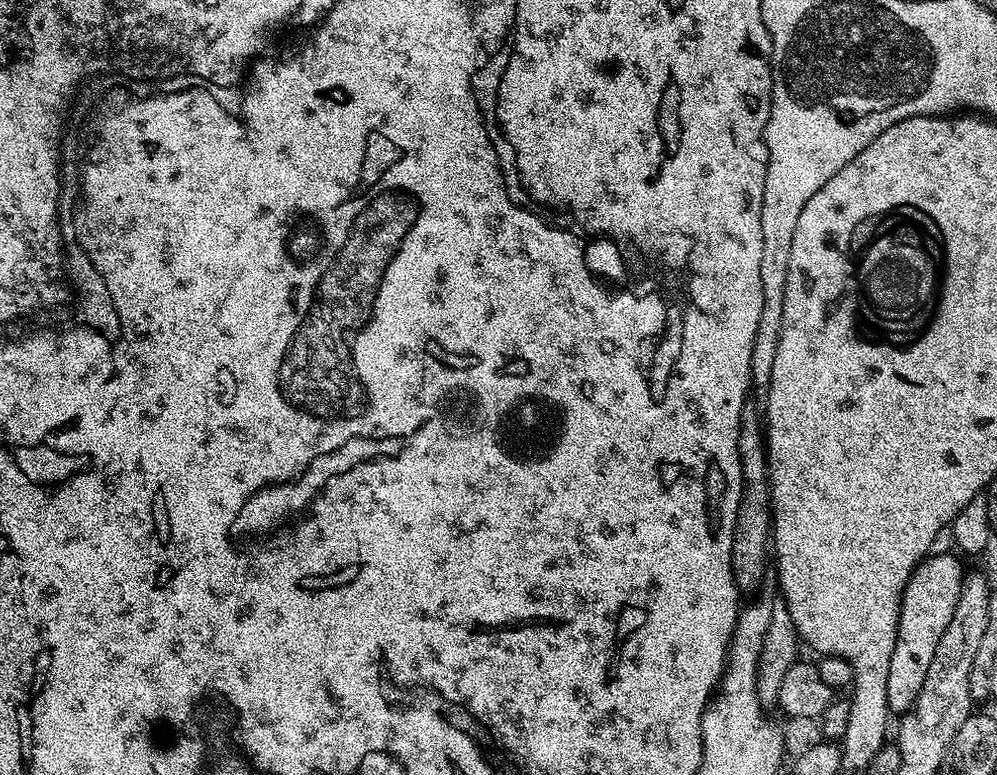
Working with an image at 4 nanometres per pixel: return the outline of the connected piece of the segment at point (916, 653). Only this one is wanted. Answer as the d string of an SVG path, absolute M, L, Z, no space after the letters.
M938 552L920 561L904 587L894 654L890 654L890 674L886 674L886 698L892 714L903 714L912 709L912 703L922 690L922 682L926 682L926 670L930 670L934 650L938 650L938 638L942 638L946 626L950 626L950 618L954 618L954 606L958 606L964 585L966 568L960 565L961 557Z

